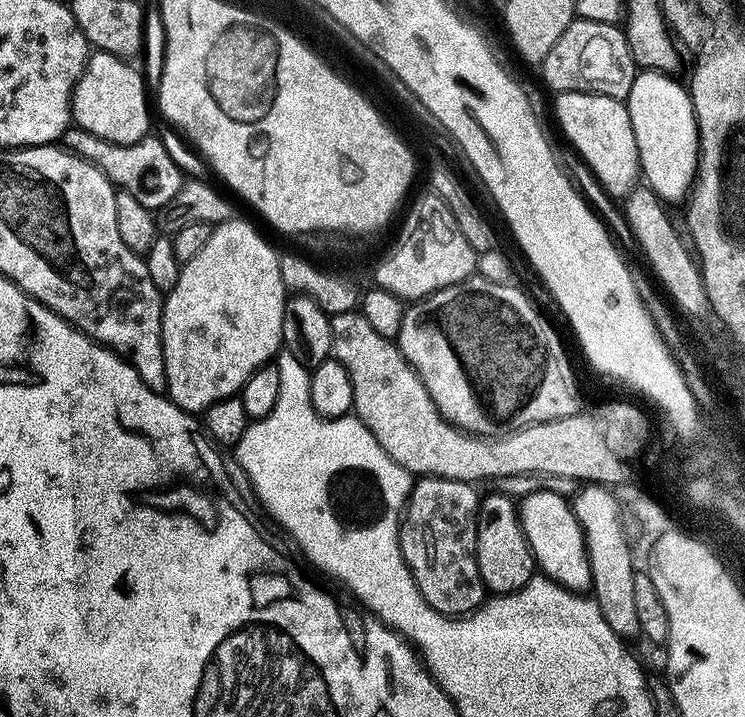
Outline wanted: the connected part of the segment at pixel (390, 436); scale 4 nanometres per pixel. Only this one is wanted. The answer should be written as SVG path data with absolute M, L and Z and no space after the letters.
M363 311L332 317L332 333L332 356L346 368L353 383L355 415L367 426L370 434L378 438L378 446L382 446L382 450L386 450L386 454L394 458L398 466L411 472L413 477L440 476L444 480L457 480L476 486L479 480L492 482L497 477L508 475L533 472L564 475L564 464L560 464L560 448L564 448L564 440L560 440L560 436L564 436L564 432L572 432L572 424L563 424L561 420L549 424L532 424L528 428L509 431L499 438L485 438L463 432L442 415L434 398L430 398L430 390L426 390L419 374L408 365L399 347L393 341L382 338L382 334L378 334L378 330L366 322Z

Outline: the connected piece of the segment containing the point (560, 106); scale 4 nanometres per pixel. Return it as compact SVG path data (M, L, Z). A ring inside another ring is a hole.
M562 92L555 97L556 116L568 140L580 151L580 156L592 167L600 184L612 196L626 198L642 180L638 142L631 125L625 101L591 96L581 92Z

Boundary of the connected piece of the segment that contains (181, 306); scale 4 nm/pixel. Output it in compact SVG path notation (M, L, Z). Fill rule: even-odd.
M233 218L226 223L219 225L216 232L204 244L204 249L193 258L192 261L183 265L180 281L174 290L167 293L164 301L164 357L166 358L166 378L168 379L168 391L166 393L169 400L172 400L181 408L183 412L193 414L203 414L210 406L218 402L229 399L229 397L239 397L244 391L246 382L259 368L273 363L279 357L284 348L284 319L286 318L286 306L290 299L290 293L282 282L282 270L280 269L280 256L275 252L250 225L244 220Z

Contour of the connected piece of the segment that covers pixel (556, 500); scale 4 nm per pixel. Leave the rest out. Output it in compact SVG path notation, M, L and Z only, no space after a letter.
M538 492L521 499L520 525L536 557L539 571L571 592L587 593L592 585L591 559L583 526L573 512L573 505L556 492Z

